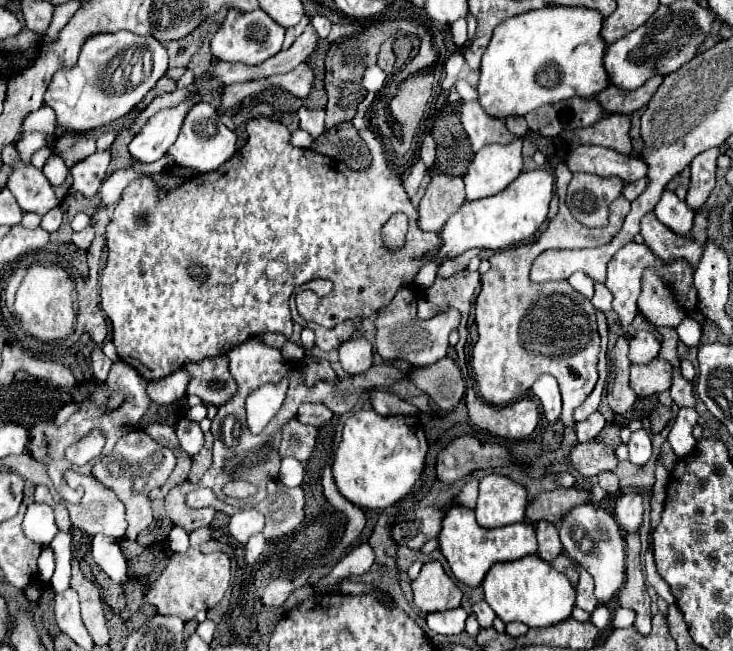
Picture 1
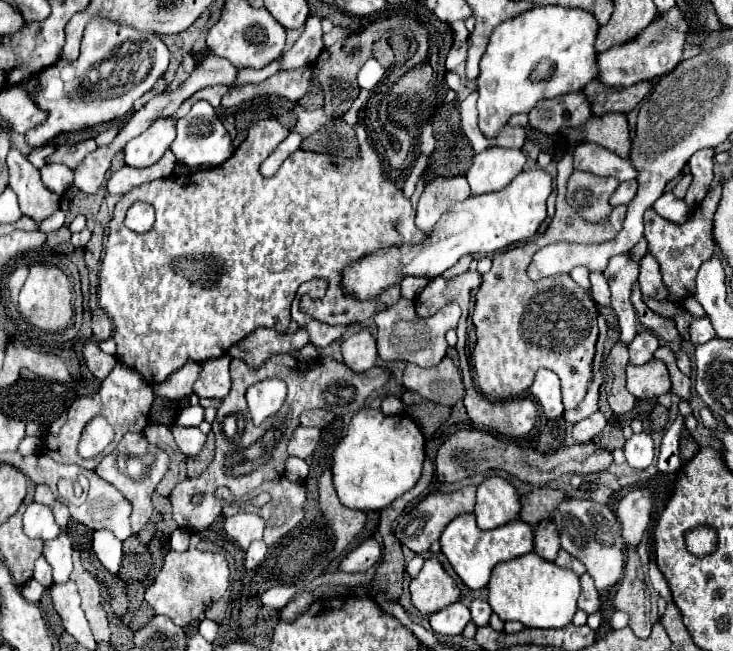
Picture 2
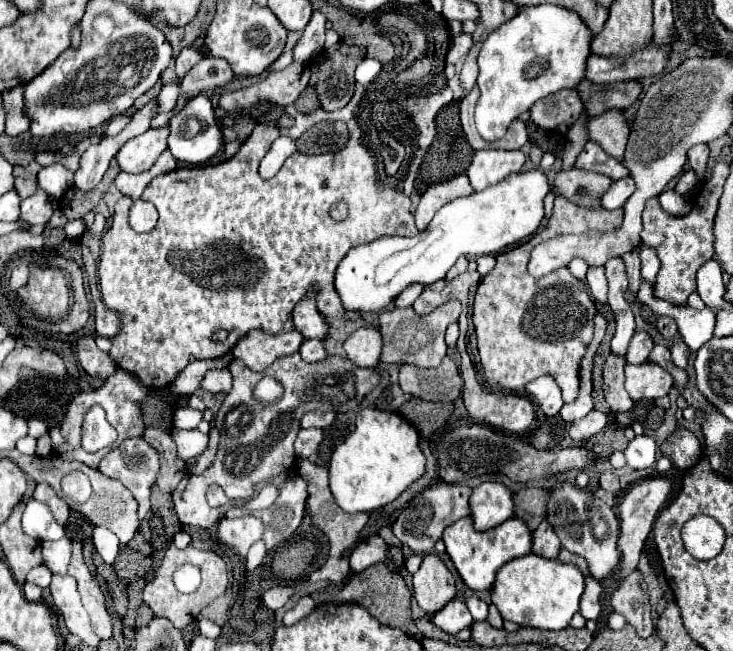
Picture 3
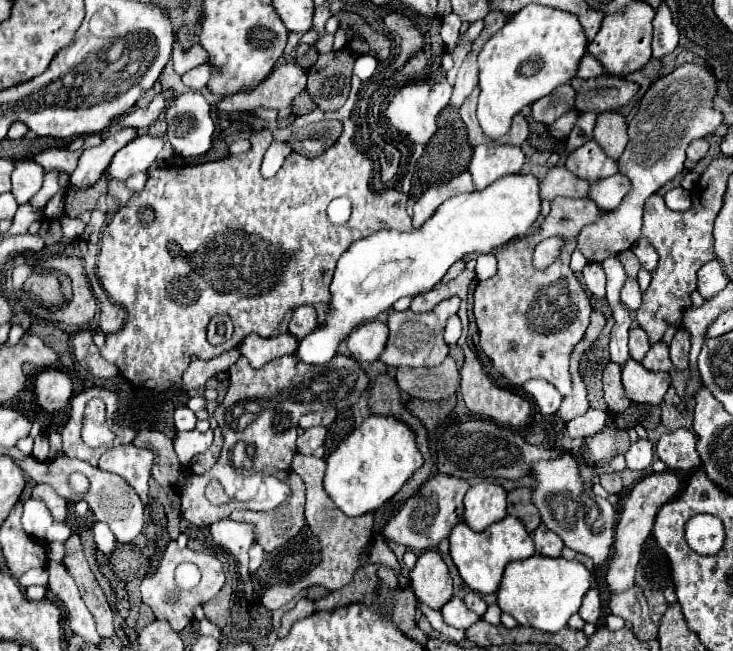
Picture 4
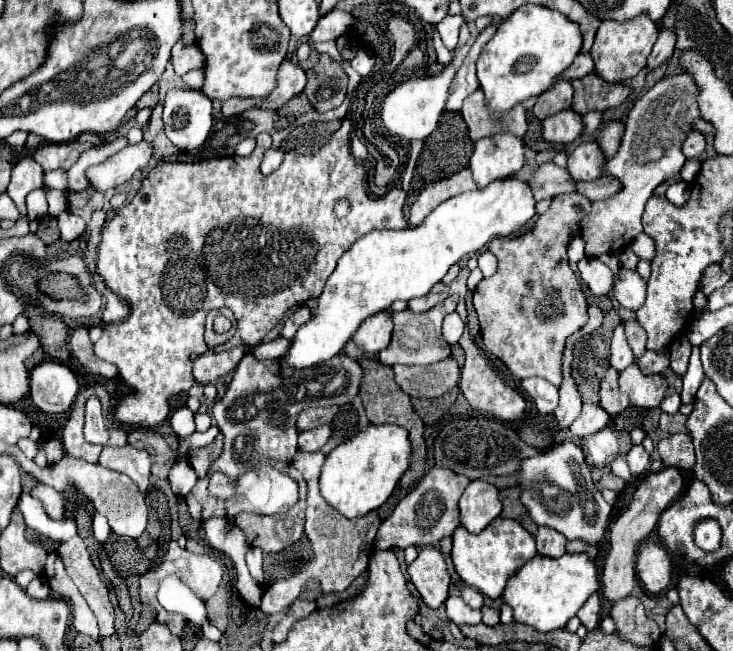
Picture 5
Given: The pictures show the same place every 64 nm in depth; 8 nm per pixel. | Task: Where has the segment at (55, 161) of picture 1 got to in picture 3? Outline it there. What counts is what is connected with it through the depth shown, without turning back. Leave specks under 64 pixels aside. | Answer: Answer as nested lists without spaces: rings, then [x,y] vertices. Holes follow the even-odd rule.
[[[48,166],[40,170],[40,188],[50,198],[60,198],[72,186],[72,172],[64,166]]]

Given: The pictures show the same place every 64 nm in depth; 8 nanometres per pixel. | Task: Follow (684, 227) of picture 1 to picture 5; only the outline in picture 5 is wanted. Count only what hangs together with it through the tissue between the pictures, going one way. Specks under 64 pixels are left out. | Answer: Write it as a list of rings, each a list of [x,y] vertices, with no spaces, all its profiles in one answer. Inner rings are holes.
[[[678,180],[678,182],[674,182],[674,184],[668,188],[665,196],[672,204],[682,206],[682,204],[688,200],[688,196],[690,196],[690,184],[684,182],[684,180]]]

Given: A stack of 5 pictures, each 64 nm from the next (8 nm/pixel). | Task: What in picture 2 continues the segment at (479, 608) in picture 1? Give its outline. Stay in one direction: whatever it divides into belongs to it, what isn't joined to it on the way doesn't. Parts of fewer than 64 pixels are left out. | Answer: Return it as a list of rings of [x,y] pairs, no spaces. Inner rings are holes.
[[[472,600],[470,604],[470,612],[472,612],[472,620],[476,626],[484,626],[488,624],[490,620],[490,614],[492,614],[492,608],[486,600]]]

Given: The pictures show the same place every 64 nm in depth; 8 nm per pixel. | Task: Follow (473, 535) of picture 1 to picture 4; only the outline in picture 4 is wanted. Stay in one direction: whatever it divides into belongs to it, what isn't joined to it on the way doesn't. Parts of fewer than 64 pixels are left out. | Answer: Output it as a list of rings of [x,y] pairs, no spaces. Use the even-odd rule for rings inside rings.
[[[506,516],[498,520],[496,524],[488,526],[482,532],[474,532],[462,522],[456,524],[450,532],[450,556],[462,576],[462,580],[480,594],[494,594],[500,588],[500,580],[504,574],[504,568],[514,560],[526,560],[534,556],[534,542],[530,534],[526,532],[524,524],[512,516]]]

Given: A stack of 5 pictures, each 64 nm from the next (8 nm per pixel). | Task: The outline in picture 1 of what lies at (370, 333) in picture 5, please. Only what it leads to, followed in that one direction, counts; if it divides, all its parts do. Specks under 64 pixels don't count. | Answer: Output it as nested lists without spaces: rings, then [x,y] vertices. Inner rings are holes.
[[[364,336],[350,338],[338,348],[338,352],[344,374],[362,374],[372,366],[372,344]]]

